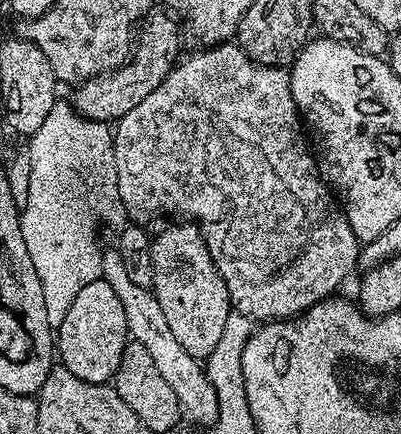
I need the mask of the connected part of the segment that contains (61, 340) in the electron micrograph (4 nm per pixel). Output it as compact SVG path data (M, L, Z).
M101 279L81 289L72 307L68 307L64 323L56 326L56 353L61 368L72 371L72 375L88 383L104 385L113 378L120 367L127 340L124 303L120 303L120 298L116 296L116 291L112 291L109 283Z

